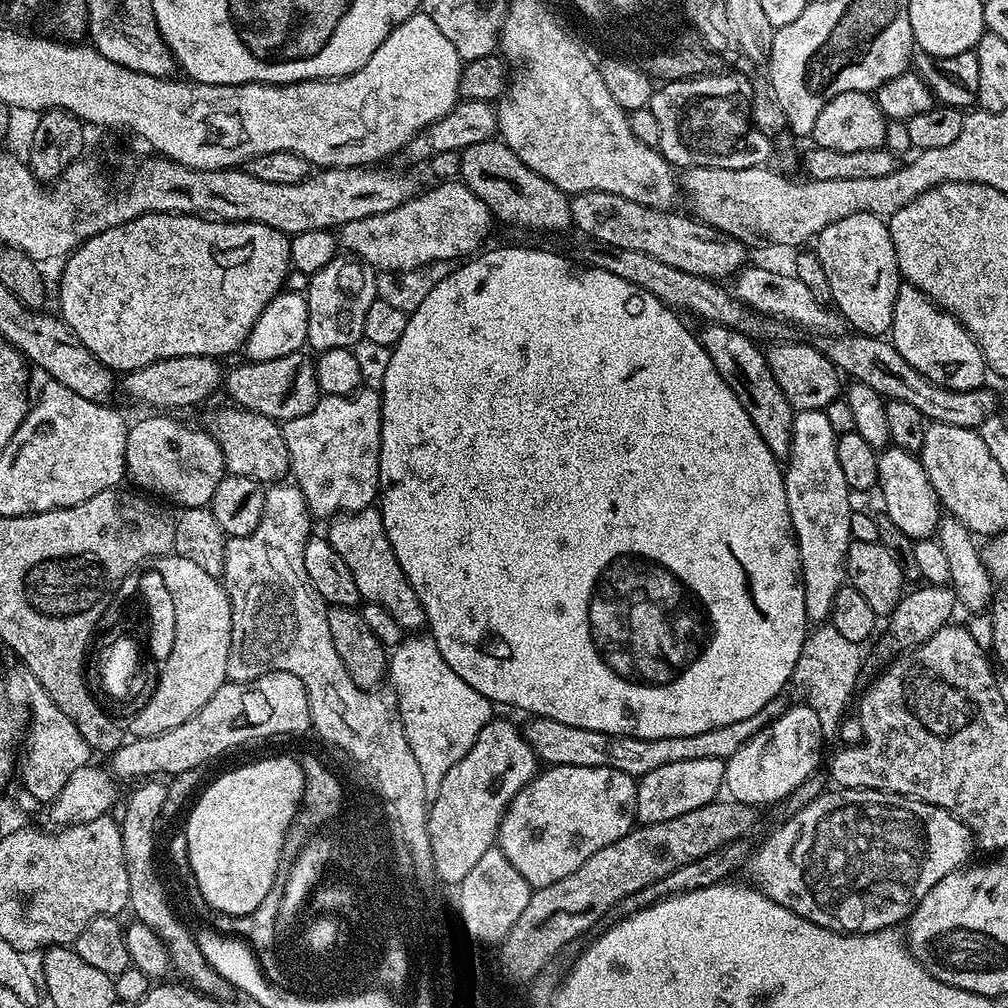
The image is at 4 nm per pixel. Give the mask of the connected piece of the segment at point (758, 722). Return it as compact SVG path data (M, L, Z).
M777 698L771 700L758 714L746 718L742 722L730 722L730 726L718 726L714 730L706 730L703 734L682 734L682 738L634 738L633 736L615 736L602 730L586 730L578 726L566 726L553 720L533 719L532 724L525 727L524 733L528 744L535 750L537 757L547 765L590 766L591 768L613 768L622 770L622 774L630 774L639 778L650 774L650 770L658 770L658 766L670 766L670 762L694 762L694 758L718 758L728 761L758 730L765 728L771 720L783 714L785 701Z

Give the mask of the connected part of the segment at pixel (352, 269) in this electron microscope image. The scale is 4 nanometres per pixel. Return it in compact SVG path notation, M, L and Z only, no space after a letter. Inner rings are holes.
M338 254L326 266L311 273L306 291L308 301L308 342L307 347L321 354L335 348L353 349L364 339L366 310L378 299L376 295L375 268L364 263L355 254Z

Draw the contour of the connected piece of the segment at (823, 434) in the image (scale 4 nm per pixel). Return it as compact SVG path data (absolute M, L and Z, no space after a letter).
M824 410L793 415L792 449L783 469L784 485L800 555L800 583L804 586L806 614L812 622L824 622L831 617L834 594L838 594L838 590L846 584L846 550L853 541L850 534L853 497L838 462L836 438L837 434Z

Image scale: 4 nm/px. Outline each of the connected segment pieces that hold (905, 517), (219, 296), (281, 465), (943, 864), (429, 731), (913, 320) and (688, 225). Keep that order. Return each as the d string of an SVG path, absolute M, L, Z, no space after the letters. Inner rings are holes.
M895 446L883 449L878 455L878 478L880 479L878 493L880 492L881 498L884 499L883 515L888 516L890 522L894 522L894 526L898 526L898 530L902 530L902 534L906 534L914 542L935 537L942 517L942 505L935 494L930 478L927 477L926 470L923 469L923 462L919 455Z
M151 212L145 216L134 218L122 226L114 226L110 230L99 232L97 236L90 237L63 261L63 264L65 264L64 273L60 276L60 309L58 309L58 312L64 323L70 326L72 333L82 342L82 346L86 346L86 350L90 350L90 354L94 354L94 358L98 358L98 362L102 362L116 374L127 374L147 364L153 364L159 360L165 360L166 358L178 358L179 356L211 356L213 358L225 358L224 356L230 355L231 352L238 351L239 348L241 351L241 349L247 345L250 330L254 326L254 322L258 322L262 310L266 310L268 303L270 303L275 296L281 295L281 293L285 291L284 279L287 278L288 272L290 273L290 269L292 268L292 258L290 256L291 245L291 239L289 239L285 233L274 230L270 226L262 226L258 222L234 222L233 220L214 220L203 216L177 216L170 212Z
M237 406L224 408L212 420L210 431L221 447L225 469L234 476L249 476L261 482L280 482L289 475L288 451L283 427L270 417Z
M837 787L835 790L824 791L820 797L815 798L814 802L810 802L808 806L783 821L778 827L781 828L774 829L761 844L755 845L754 851L746 861L749 876L747 879L774 902L778 902L778 906L786 906L786 910L790 910L826 930L845 934L881 932L884 928L895 929L897 926L903 925L918 906L918 902L922 898L926 898L926 894L930 894L930 890L934 890L934 886L938 886L938 882L942 882L942 878L946 878L946 874L956 871L957 868L963 868L969 863L968 855L971 854L972 848L974 849L972 832L961 817L954 816L946 809L933 804L914 800L910 796L899 796L893 792L879 792L876 788Z
M428 634L409 635L395 648L390 656L391 678L390 688L396 694L410 750L414 750L414 758L422 770L426 794L434 797L438 786L442 786L442 778L450 774L450 766L466 758L470 746L482 734L482 726L494 719L494 705L446 666L446 658L442 658Z
M901 283L898 298L894 298L890 343L896 347L898 354L902 354L902 358L906 358L906 362L910 362L910 366L914 366L914 370L918 370L918 374L938 386L965 392L985 383L984 355L974 337L913 284Z
M602 190L577 192L571 202L575 231L585 232L589 241L650 254L650 258L658 258L658 262L666 262L666 266L686 270L686 274L707 276L717 282L723 281L723 276L735 277L745 267L745 241L735 240L691 215L678 216L674 210L647 208L638 202L630 202L630 198Z

